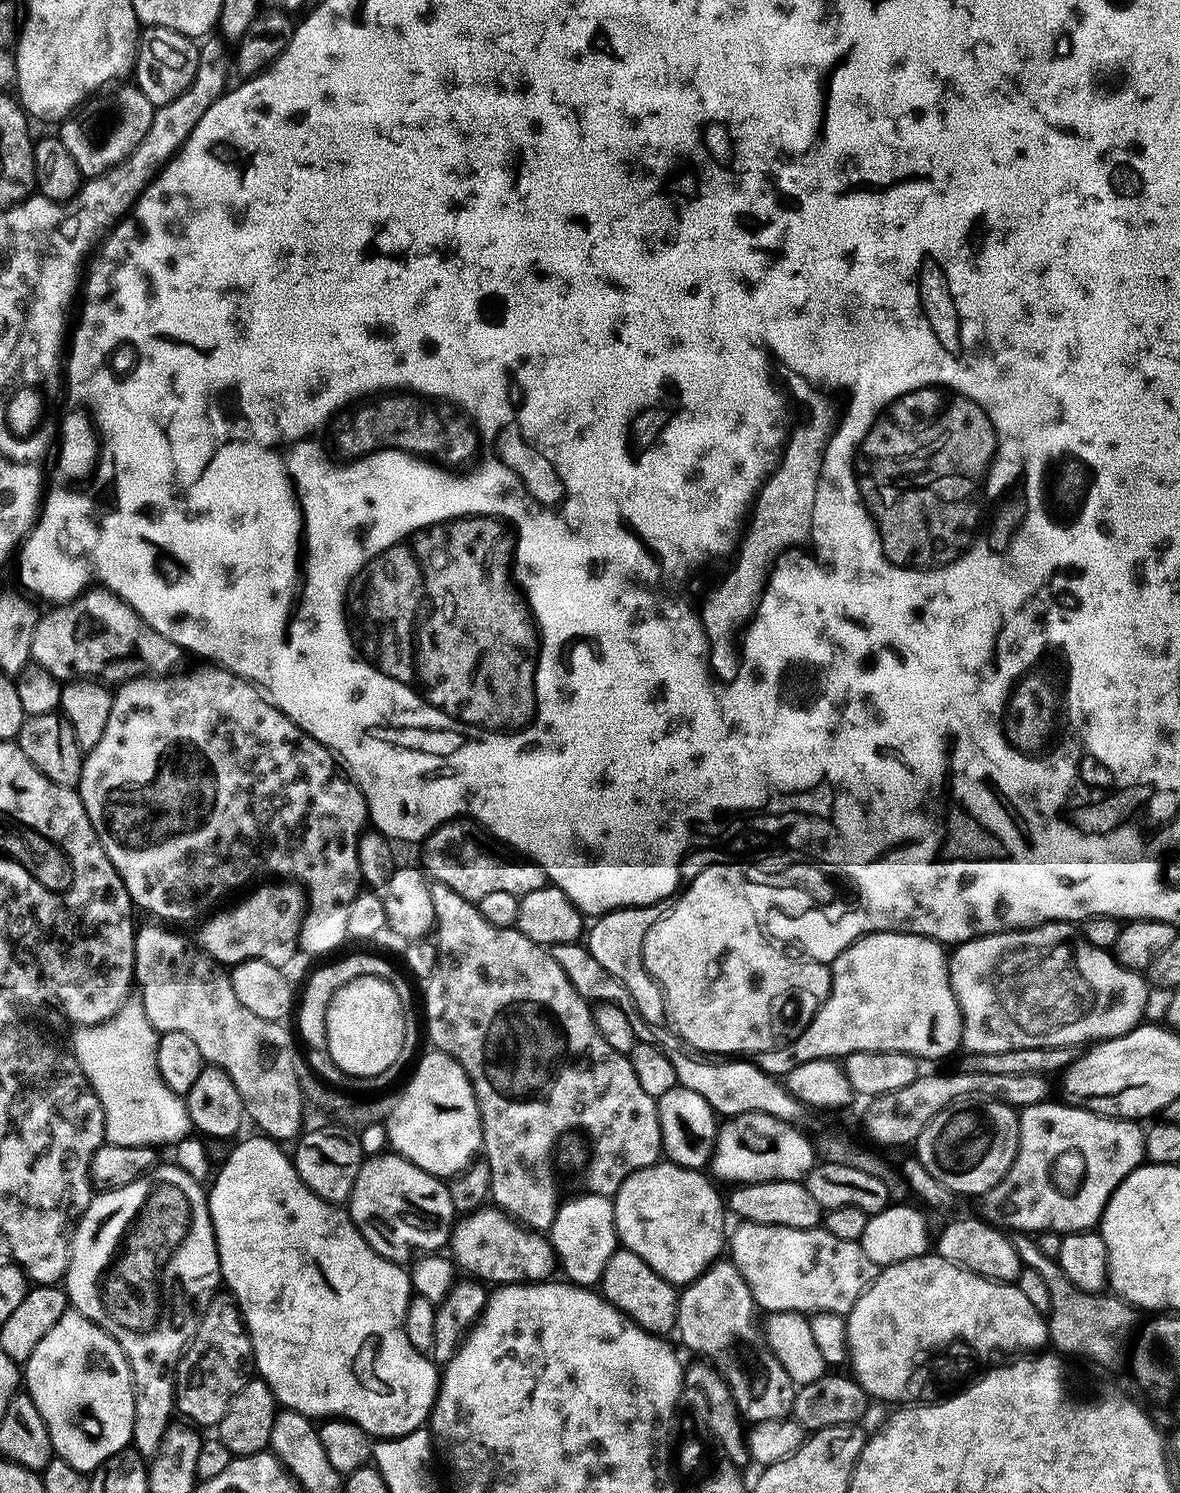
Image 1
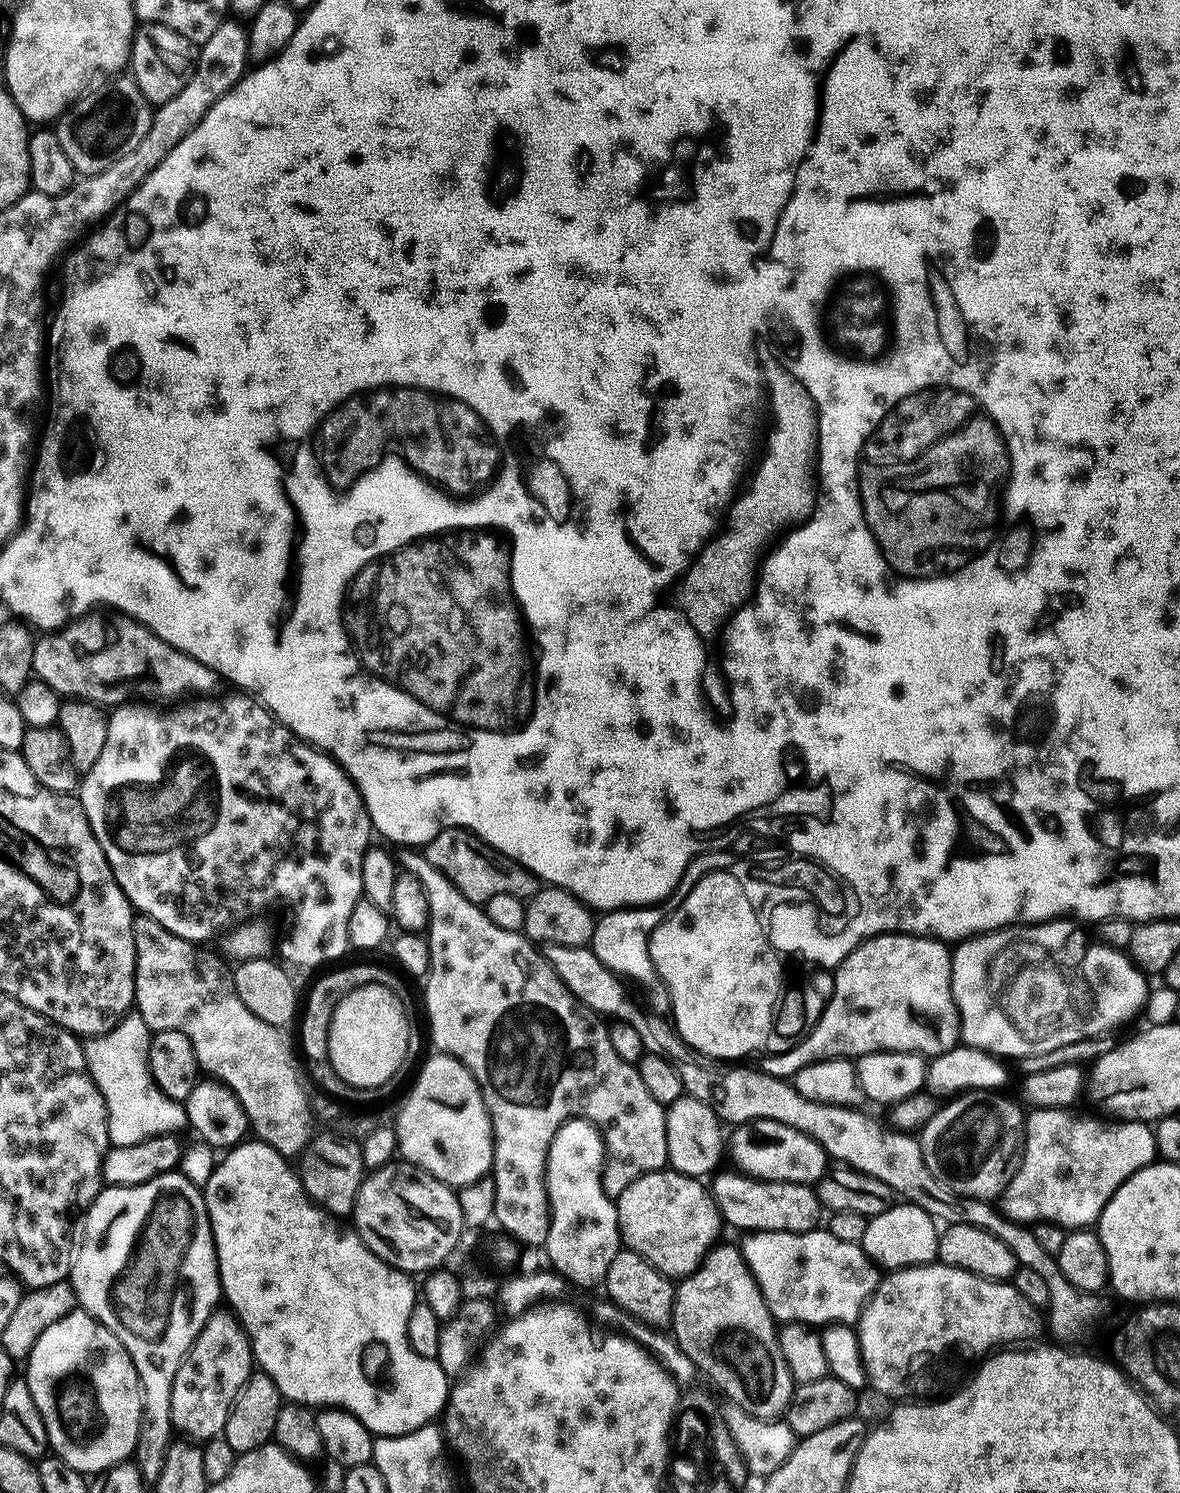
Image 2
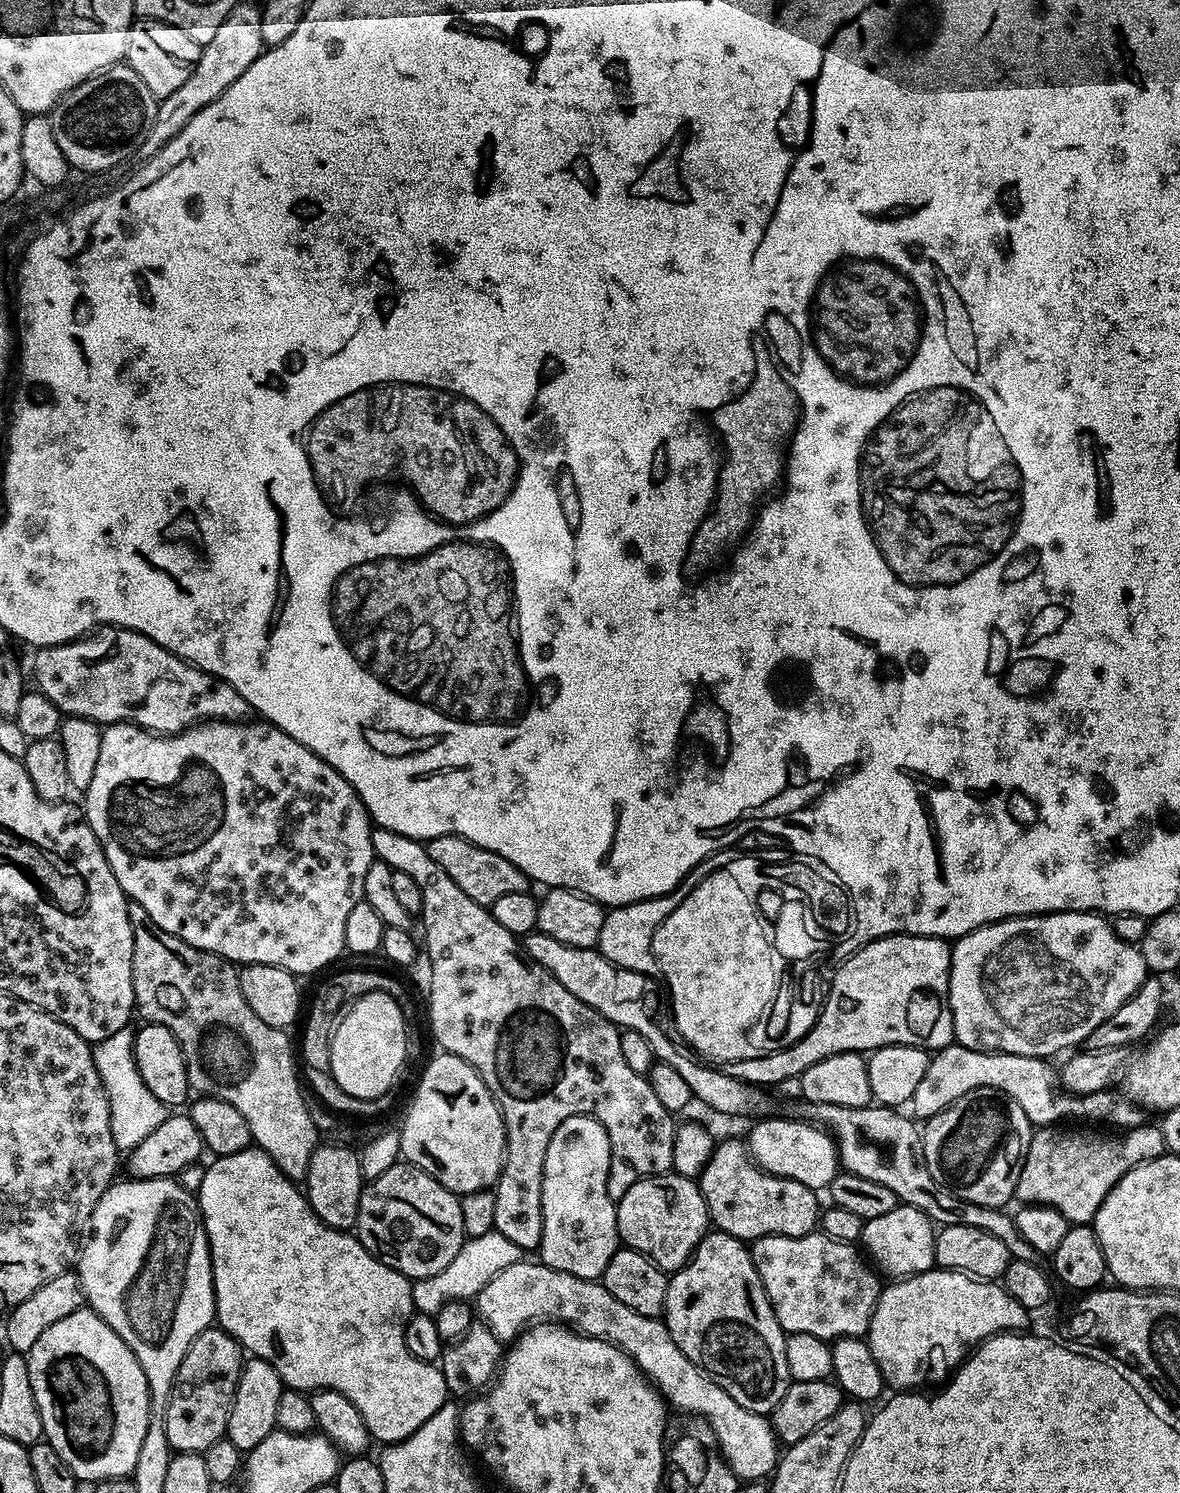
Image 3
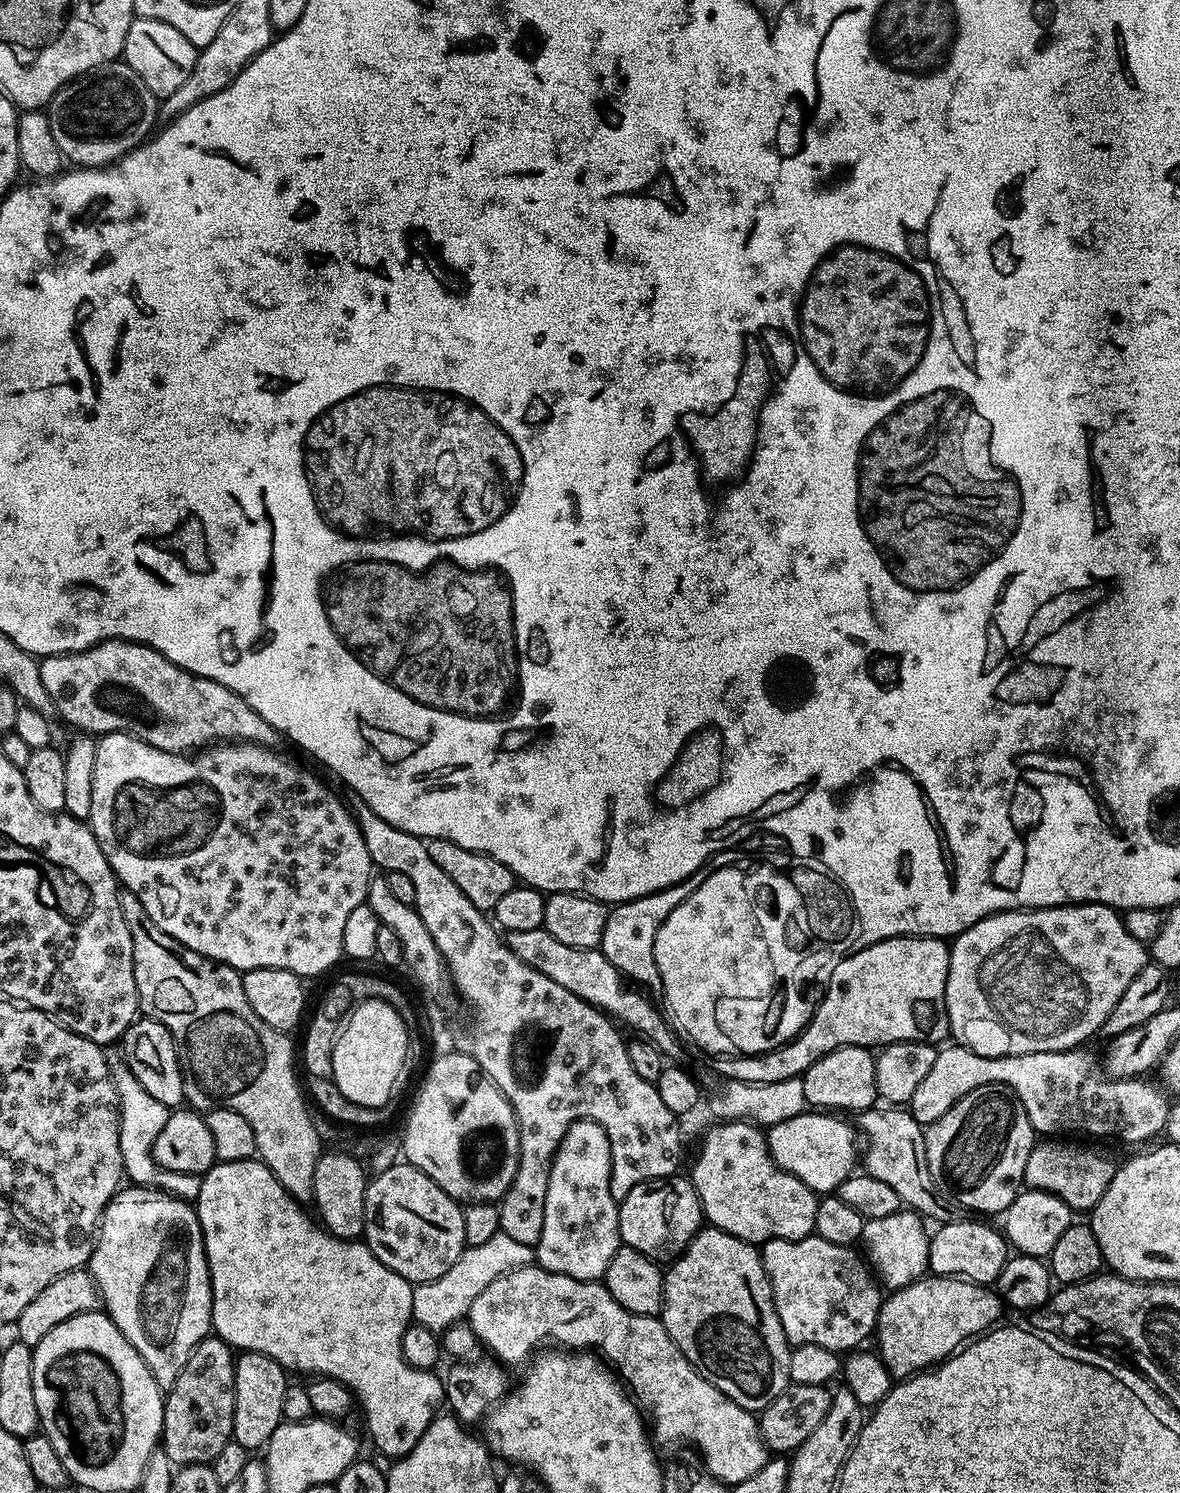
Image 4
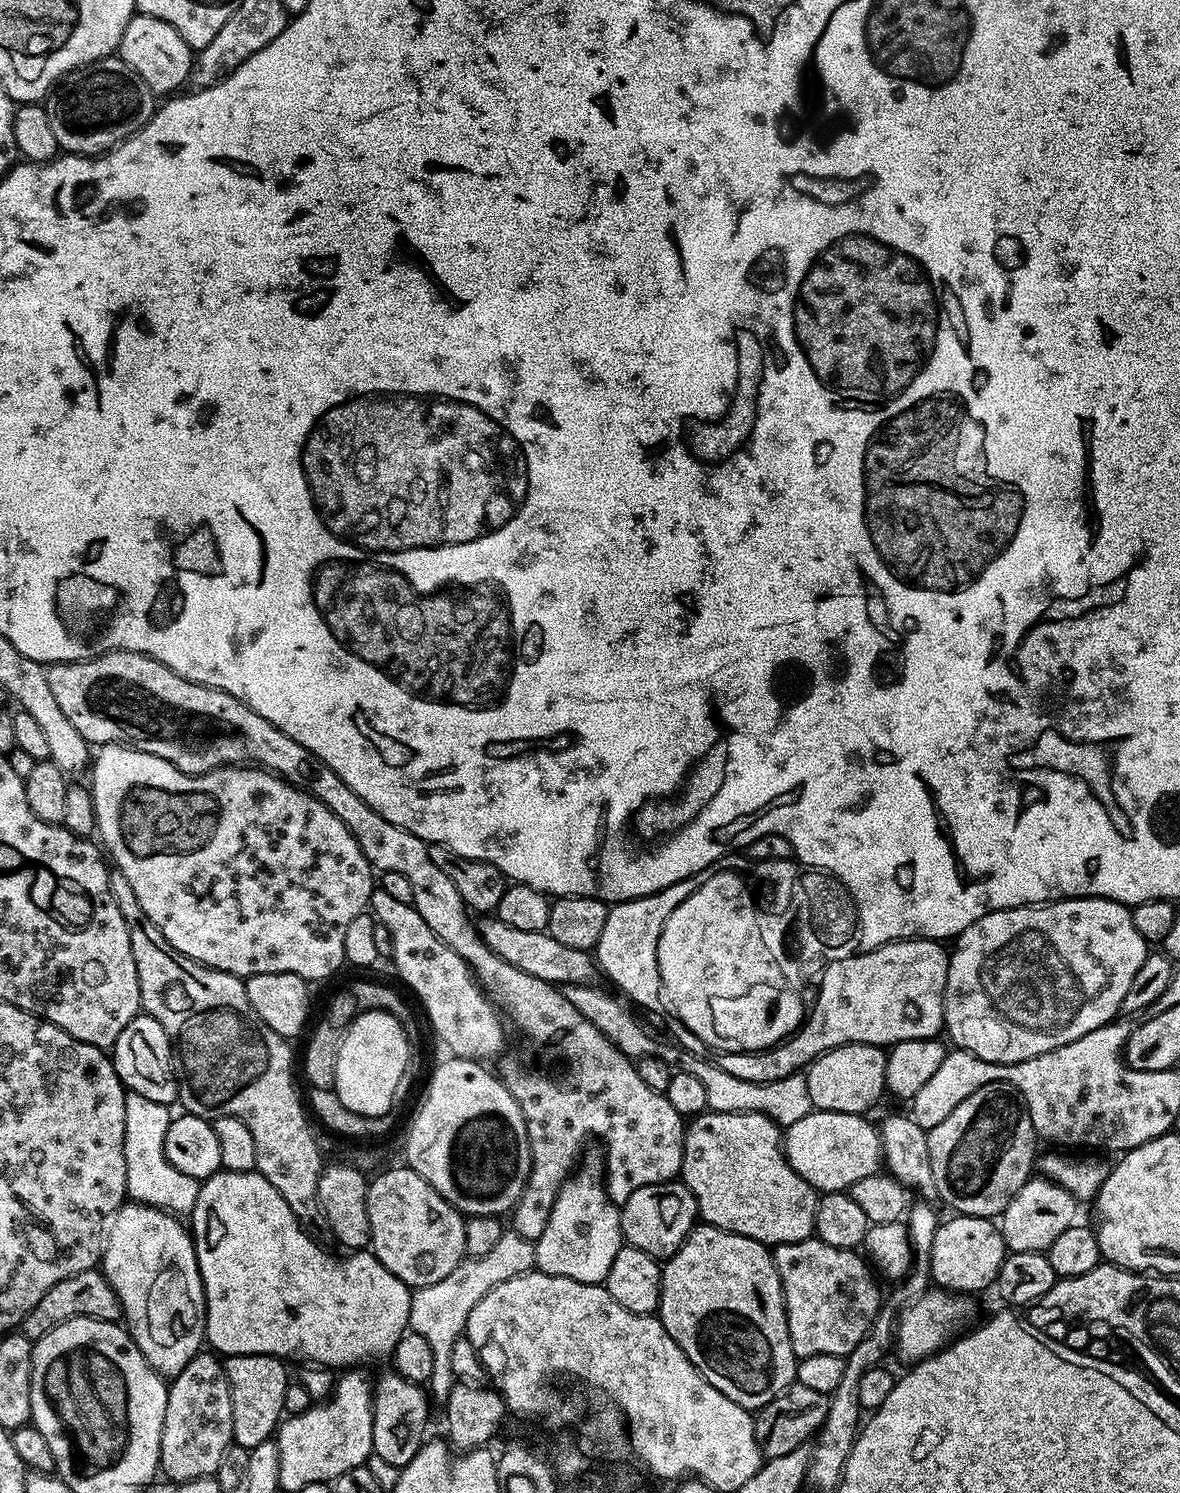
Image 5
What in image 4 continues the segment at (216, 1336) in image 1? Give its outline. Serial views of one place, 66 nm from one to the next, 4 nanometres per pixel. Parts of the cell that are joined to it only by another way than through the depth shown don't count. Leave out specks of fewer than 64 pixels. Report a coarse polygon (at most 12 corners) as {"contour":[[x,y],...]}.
{"contour":[[192,1351],[164,1401],[162,1450],[211,1464],[232,1440],[236,1361]]}

